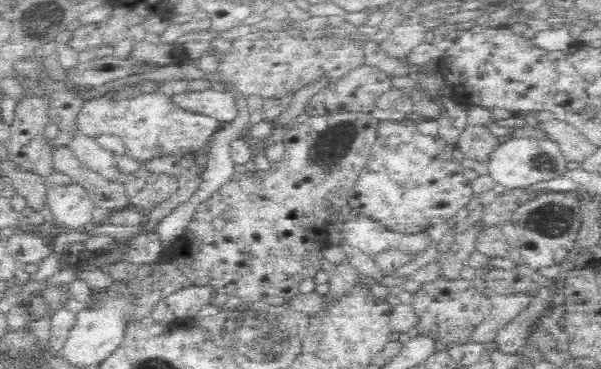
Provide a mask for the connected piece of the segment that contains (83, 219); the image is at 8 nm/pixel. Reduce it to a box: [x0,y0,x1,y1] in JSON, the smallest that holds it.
[46,184,93,230]

